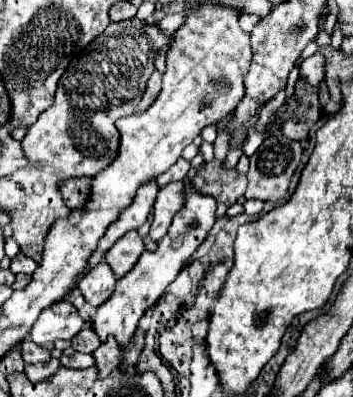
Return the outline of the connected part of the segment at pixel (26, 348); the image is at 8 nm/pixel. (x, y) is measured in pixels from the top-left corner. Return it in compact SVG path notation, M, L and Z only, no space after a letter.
M26 338L20 346L22 358L26 364L34 364L34 362L48 362L50 360L50 350L44 346L38 346L36 342L32 342L30 338Z

